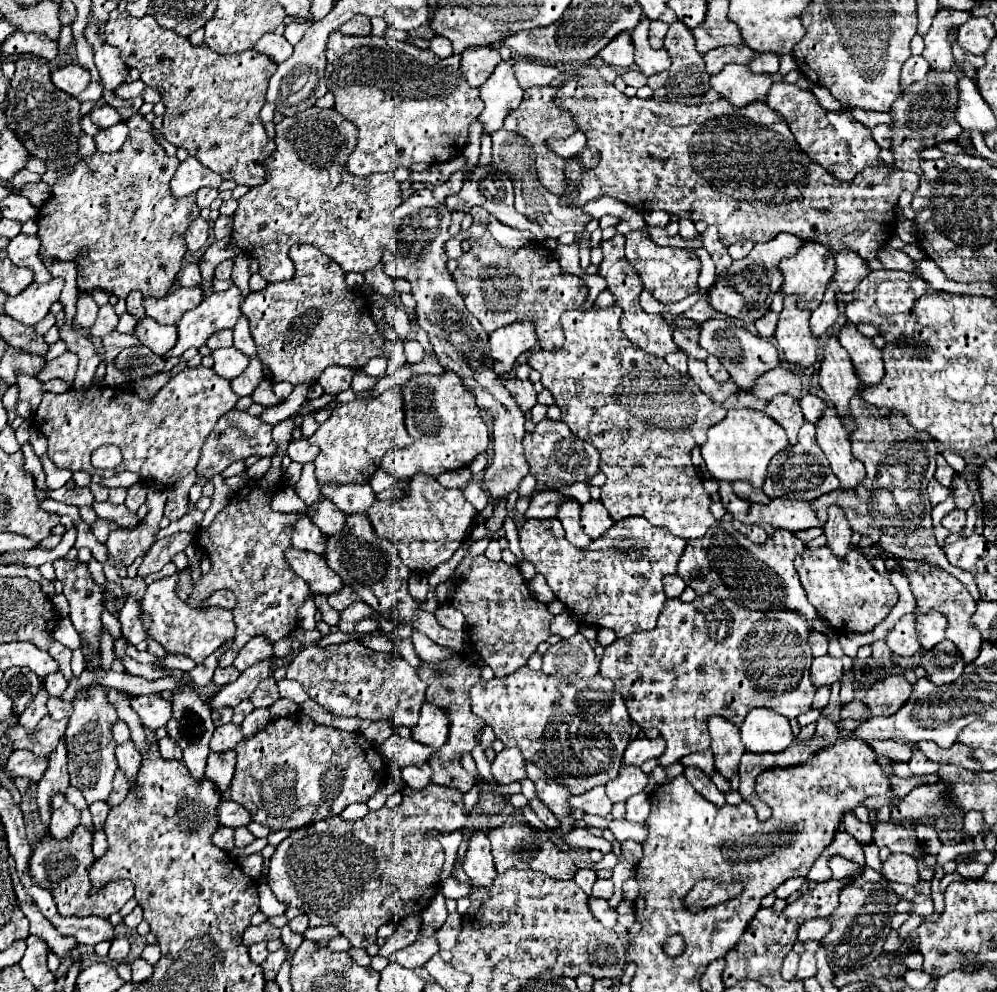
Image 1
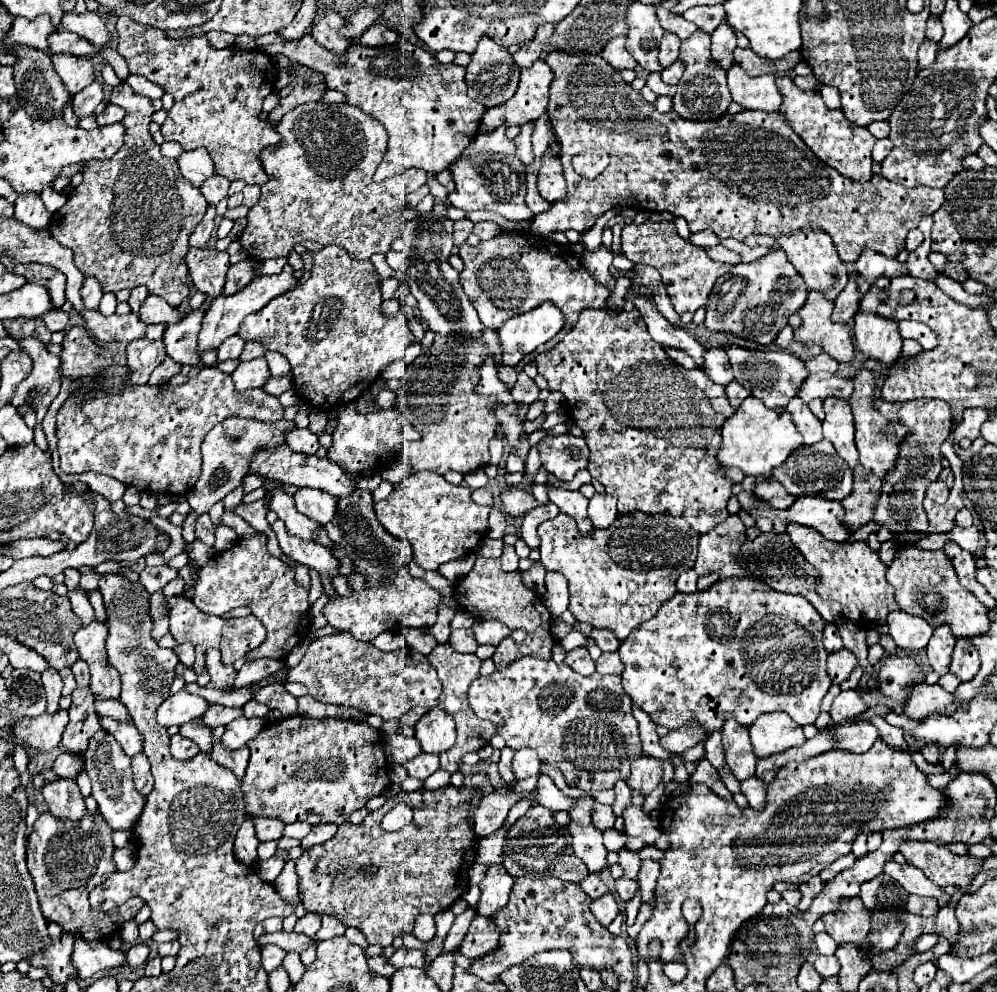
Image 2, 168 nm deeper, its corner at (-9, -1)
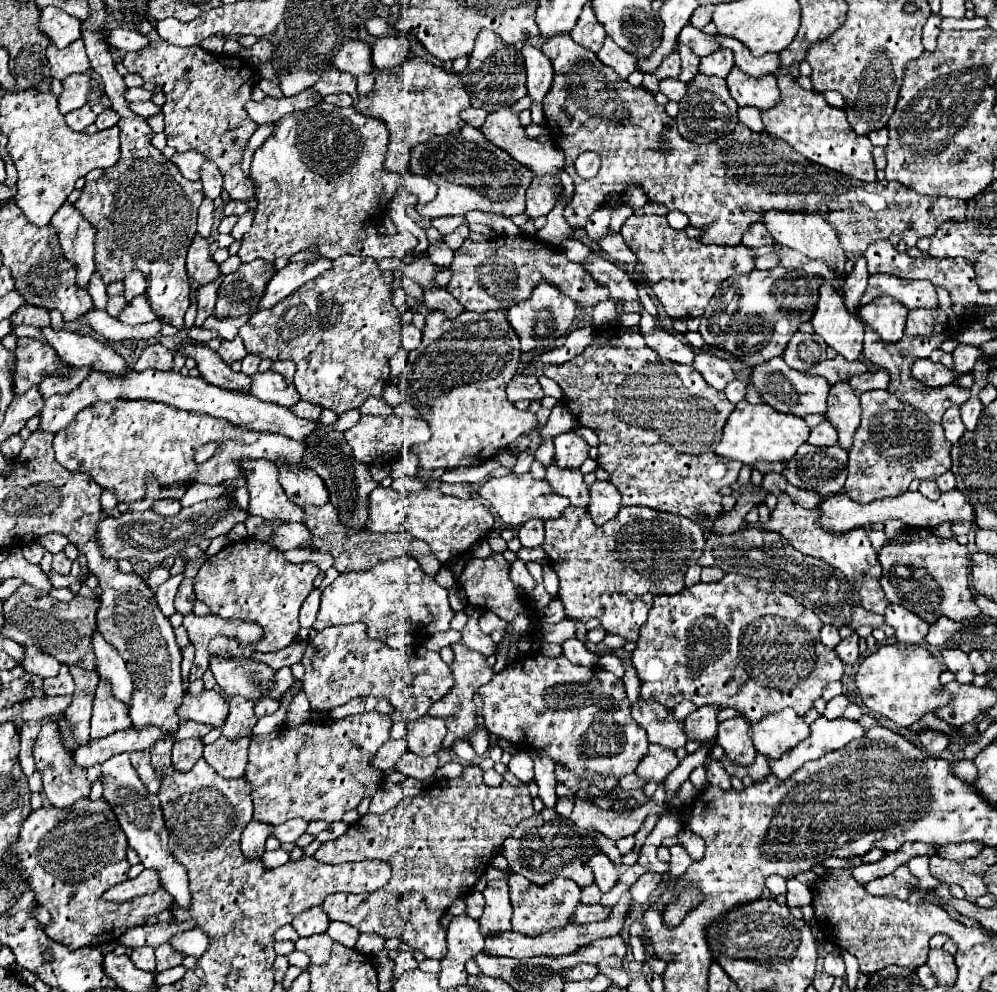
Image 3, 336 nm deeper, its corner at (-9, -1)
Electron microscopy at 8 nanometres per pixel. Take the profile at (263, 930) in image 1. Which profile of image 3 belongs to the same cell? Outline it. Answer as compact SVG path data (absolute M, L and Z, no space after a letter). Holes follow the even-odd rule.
M321 933L317 937L301 937L295 943L295 949L307 953L313 965L323 965L329 959L331 945L333 945L333 939L327 933Z

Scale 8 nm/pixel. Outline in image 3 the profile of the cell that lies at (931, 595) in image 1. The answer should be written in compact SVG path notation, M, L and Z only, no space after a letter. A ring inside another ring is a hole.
M905 529L889 539L879 551L883 567L881 587L887 599L909 609L923 621L933 625L941 615L953 621L975 619L981 615L969 591L969 551L955 539L941 539L931 529Z

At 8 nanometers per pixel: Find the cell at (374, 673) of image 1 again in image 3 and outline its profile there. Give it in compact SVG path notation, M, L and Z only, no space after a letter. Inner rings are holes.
M361 623L319 631L319 635L307 645L301 663L305 667L301 679L303 691L315 711L327 711L349 699L373 695L389 699L389 703L403 713L405 723L409 723L425 715L427 709L453 687L451 669L437 651L427 651L421 645L391 649L381 641L369 639L365 635L365 625Z

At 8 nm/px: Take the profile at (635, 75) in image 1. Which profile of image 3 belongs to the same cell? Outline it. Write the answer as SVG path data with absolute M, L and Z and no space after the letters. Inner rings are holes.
M661 79L659 81L659 91L669 99L669 101L681 101L681 97L687 91L687 83L677 81L677 79Z

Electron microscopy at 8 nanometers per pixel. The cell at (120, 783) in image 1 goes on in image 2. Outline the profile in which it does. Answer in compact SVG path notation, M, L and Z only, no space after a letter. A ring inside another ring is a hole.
M139 753L133 757L133 777L135 777L135 787L141 795L149 795L153 789L153 775L149 767L149 759L145 753Z

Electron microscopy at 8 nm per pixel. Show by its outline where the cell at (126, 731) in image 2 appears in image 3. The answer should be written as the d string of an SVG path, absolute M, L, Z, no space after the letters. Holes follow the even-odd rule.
M101 681L93 701L93 717L91 717L91 739L103 739L109 733L129 729L129 707L109 693L109 683Z

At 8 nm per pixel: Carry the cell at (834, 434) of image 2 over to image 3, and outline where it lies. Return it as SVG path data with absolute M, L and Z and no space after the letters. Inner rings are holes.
M839 381L831 385L829 397L827 397L827 421L837 429L839 441L837 445L845 451L851 449L853 433L859 427L861 419L861 405L859 397L851 391L849 383Z

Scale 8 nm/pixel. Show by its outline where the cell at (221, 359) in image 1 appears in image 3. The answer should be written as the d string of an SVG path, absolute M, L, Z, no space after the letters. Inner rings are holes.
M257 371L253 377L253 385L251 385L251 395L259 397L261 401L269 401L269 403L277 403L283 407L293 407L301 397L297 393L297 389L293 385L287 385L283 381L283 377L275 371Z

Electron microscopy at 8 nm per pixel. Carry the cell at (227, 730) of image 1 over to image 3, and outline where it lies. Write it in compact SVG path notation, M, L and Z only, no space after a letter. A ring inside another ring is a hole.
M231 697L229 715L225 719L225 725L221 727L221 733L231 741L251 737L255 723L257 717L253 713L253 701L247 701L243 697Z

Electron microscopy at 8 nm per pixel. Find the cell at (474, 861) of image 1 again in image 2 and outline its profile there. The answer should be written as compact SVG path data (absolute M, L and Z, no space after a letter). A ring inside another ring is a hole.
M491 865L485 879L479 883L481 897L477 903L477 913L483 917L493 917L507 905L511 893L513 877L505 871L503 865Z

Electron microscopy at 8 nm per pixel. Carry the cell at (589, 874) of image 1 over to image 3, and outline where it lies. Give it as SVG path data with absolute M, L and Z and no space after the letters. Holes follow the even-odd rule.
M595 883L583 887L583 897L581 897L583 903L599 903L599 899L601 899L601 891L597 889Z

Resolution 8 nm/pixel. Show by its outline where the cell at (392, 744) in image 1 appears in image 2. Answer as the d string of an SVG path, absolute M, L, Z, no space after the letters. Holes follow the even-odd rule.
M395 733L386 737L383 751L391 765L403 765L405 761L417 757L417 753L421 753L421 747L415 737L405 737L403 733Z

